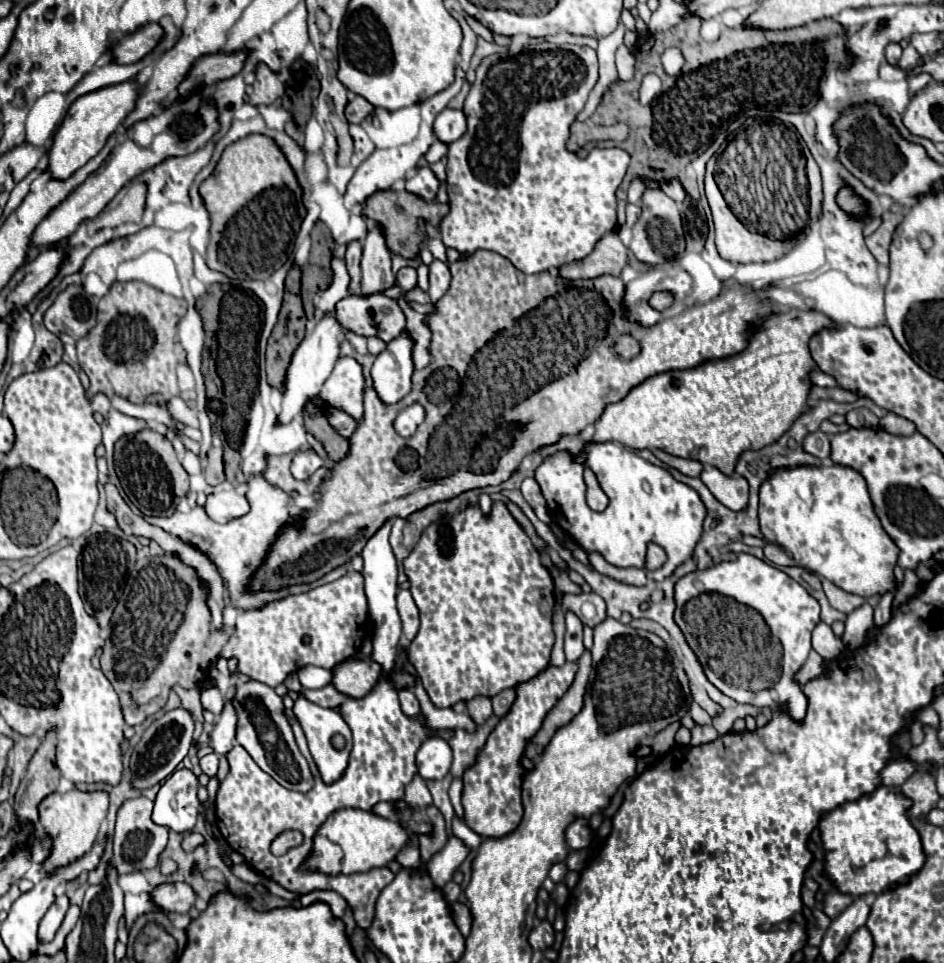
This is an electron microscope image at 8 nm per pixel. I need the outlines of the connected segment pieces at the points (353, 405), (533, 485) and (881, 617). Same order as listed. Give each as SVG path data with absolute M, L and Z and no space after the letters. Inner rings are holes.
M339 358L335 370L323 384L323 398L313 398L323 408L325 402L345 410L355 420L363 418L363 370L353 358Z
M525 478L521 484L521 492L523 492L525 500L529 502L529 506L533 508L533 512L537 514L537 518L545 524L551 524L551 516L547 514L547 504L545 504L545 498L539 490L539 484L533 478Z
M887 592L887 594L881 598L879 606L875 608L875 618L873 618L875 628L887 626L887 622L891 620L891 600L893 600L893 592Z

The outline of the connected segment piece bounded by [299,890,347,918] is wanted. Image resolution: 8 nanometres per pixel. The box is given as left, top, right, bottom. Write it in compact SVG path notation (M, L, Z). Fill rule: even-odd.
M313 890L313 892L301 894L299 896L299 902L303 906L309 906L313 902L327 902L337 918L341 918L343 912L345 912L345 908L347 908L347 902L337 892L333 892L333 890Z

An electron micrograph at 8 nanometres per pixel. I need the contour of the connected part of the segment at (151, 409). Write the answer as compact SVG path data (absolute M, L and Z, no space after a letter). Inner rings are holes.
M113 396L113 398L111 398L111 406L113 406L115 410L123 412L123 414L129 414L129 416L135 416L135 418L143 418L143 420L147 420L147 422L151 422L151 420L161 422L161 424L165 424L167 428L171 428L175 434L179 434L177 424L175 424L175 420L171 418L171 414L167 412L165 406L159 406L159 404L139 404L139 406L137 406L137 404L131 404L131 402L127 402L127 400L119 398L119 396Z

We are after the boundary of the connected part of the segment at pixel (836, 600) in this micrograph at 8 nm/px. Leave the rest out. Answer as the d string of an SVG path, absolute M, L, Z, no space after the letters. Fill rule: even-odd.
M823 578L821 582L823 582L823 590L825 590L825 594L827 594L829 604L831 604L835 610L839 610L839 612L849 614L849 612L853 612L855 608L859 608L859 606L865 602L861 596L849 594L849 592L841 590L839 586L835 586L833 582L825 580L825 578Z

